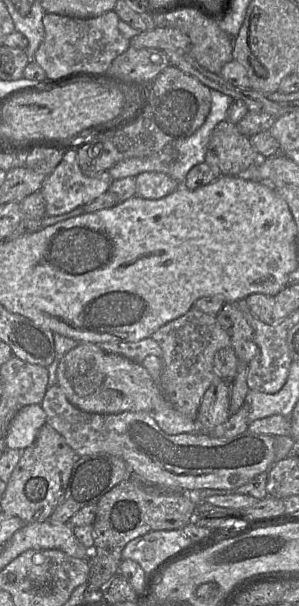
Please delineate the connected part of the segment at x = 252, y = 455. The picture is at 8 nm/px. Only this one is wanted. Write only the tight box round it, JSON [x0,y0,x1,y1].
[41,384,275,493]

